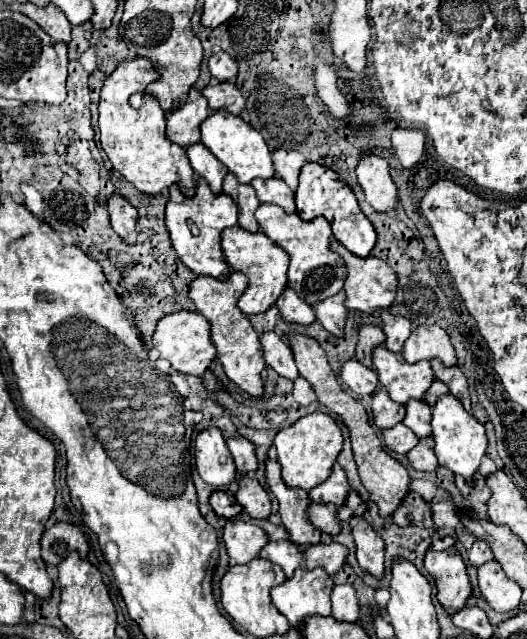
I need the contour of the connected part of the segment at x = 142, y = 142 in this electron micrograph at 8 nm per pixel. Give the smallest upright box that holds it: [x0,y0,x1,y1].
[98,57,196,197]

